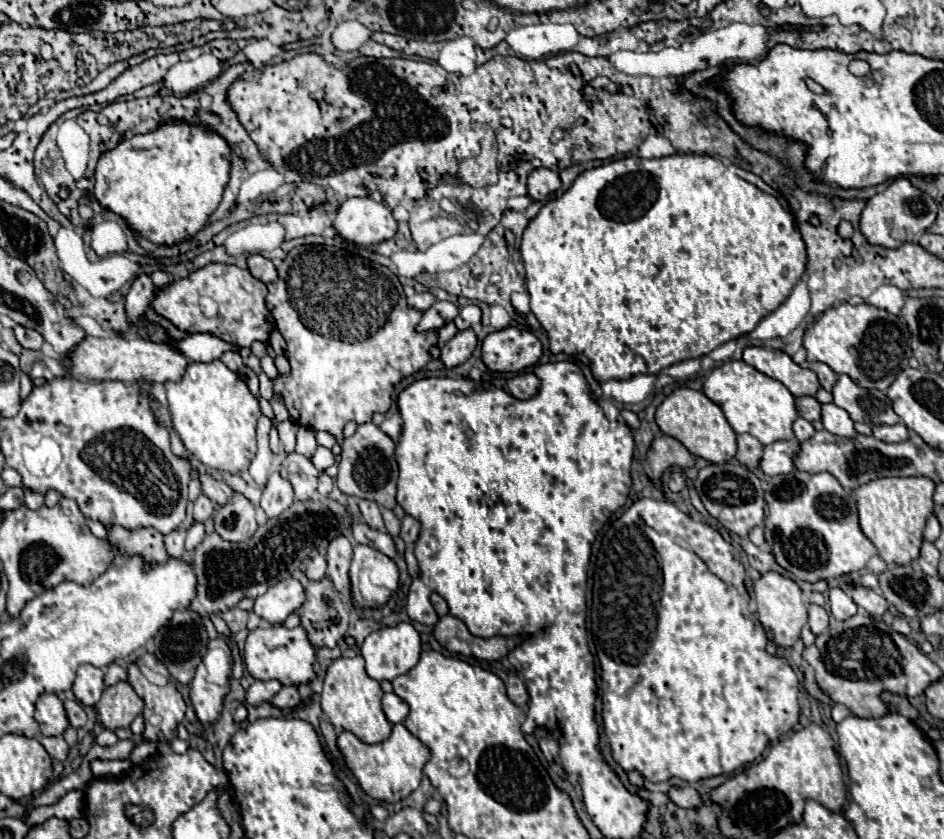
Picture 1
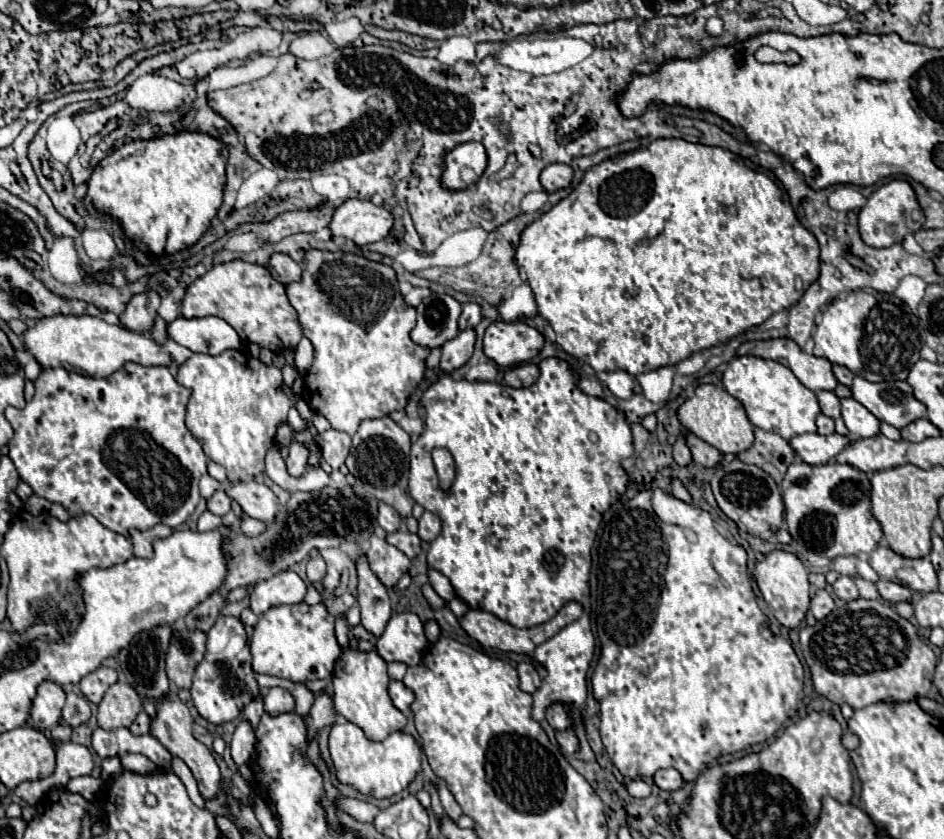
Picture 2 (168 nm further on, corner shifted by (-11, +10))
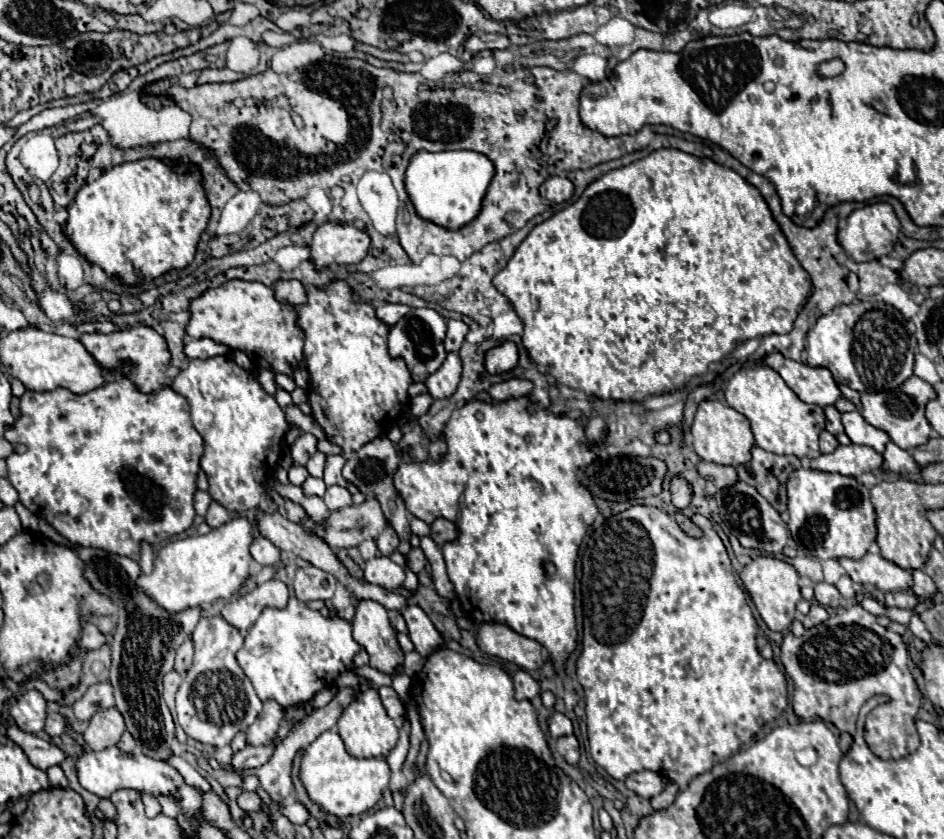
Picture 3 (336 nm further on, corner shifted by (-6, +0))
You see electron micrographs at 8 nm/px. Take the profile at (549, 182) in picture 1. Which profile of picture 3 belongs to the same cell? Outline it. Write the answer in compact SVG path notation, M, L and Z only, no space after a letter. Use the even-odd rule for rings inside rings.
M548 176L540 186L540 194L548 202L560 204L560 202L566 202L572 198L574 184L566 176Z

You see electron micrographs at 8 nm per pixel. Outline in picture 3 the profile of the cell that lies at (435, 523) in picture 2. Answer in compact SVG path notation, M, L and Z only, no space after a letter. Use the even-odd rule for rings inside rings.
M438 518L438 520L432 524L432 534L430 534L430 538L432 538L438 546L444 546L446 542L456 540L458 534L460 534L460 532L458 532L456 524L452 524L452 522L446 520L446 518Z

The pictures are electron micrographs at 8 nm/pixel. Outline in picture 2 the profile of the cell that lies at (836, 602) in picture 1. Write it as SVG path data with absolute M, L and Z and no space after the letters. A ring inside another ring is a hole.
M841 576L835 580L833 584L833 592L837 598L841 598L843 602L851 602L851 600L857 600L859 598L859 590L855 586L855 580L849 578L849 576Z

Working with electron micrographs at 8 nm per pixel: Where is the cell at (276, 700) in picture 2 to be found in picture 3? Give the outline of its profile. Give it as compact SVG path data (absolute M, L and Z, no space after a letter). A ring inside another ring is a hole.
M274 700L264 702L264 708L258 714L256 722L246 730L246 744L250 746L266 744L276 734L282 718L284 718L284 710Z

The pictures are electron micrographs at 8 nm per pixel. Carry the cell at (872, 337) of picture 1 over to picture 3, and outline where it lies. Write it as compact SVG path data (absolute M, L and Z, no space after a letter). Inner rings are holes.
M878 300L842 304L820 316L814 328L808 330L806 354L810 366L828 368L836 382L848 384L858 392L886 392L898 388L912 376L914 368L904 316L894 306Z

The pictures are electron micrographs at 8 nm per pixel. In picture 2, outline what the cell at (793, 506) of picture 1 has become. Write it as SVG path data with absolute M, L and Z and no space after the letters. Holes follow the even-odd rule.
M793 462L781 482L781 488L789 534L799 544L803 542L807 550L833 560L837 556L859 556L863 552L873 552L879 546L883 530L871 514L871 484L865 472L837 462L823 466Z

